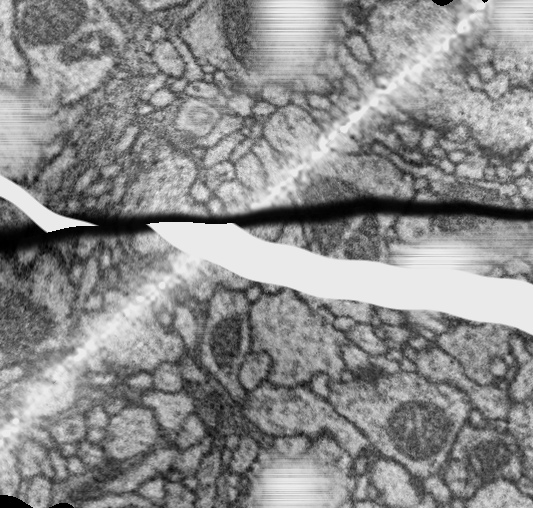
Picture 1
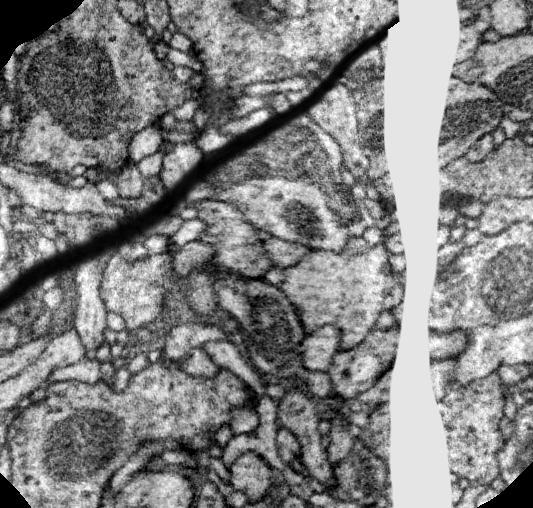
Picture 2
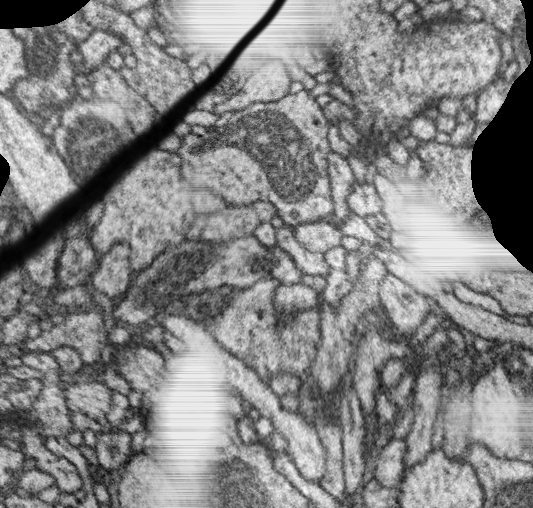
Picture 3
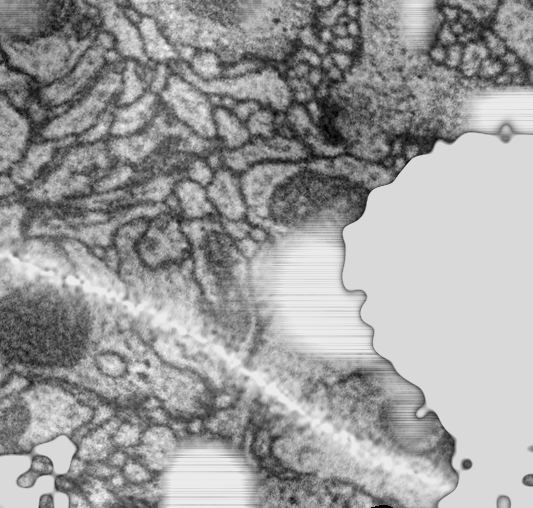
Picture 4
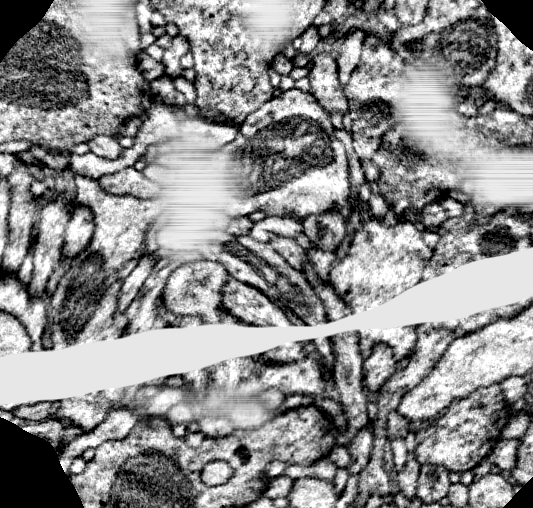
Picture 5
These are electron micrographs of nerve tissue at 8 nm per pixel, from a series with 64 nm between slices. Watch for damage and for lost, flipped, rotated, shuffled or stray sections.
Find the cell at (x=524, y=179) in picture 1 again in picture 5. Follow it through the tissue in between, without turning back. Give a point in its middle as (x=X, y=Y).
(x=337, y=5)

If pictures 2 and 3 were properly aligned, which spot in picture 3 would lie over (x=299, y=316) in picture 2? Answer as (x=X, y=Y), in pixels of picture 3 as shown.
(x=150, y=260)

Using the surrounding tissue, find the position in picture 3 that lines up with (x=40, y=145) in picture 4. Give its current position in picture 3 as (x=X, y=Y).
(x=415, y=444)

